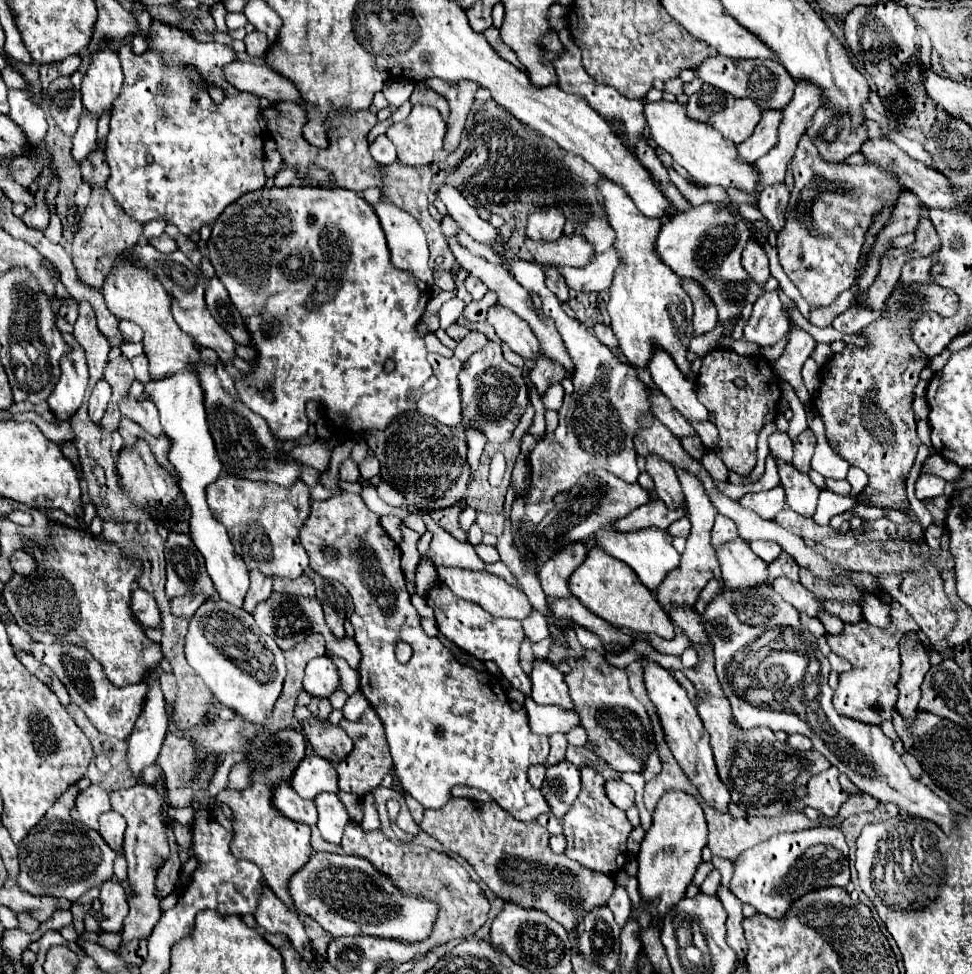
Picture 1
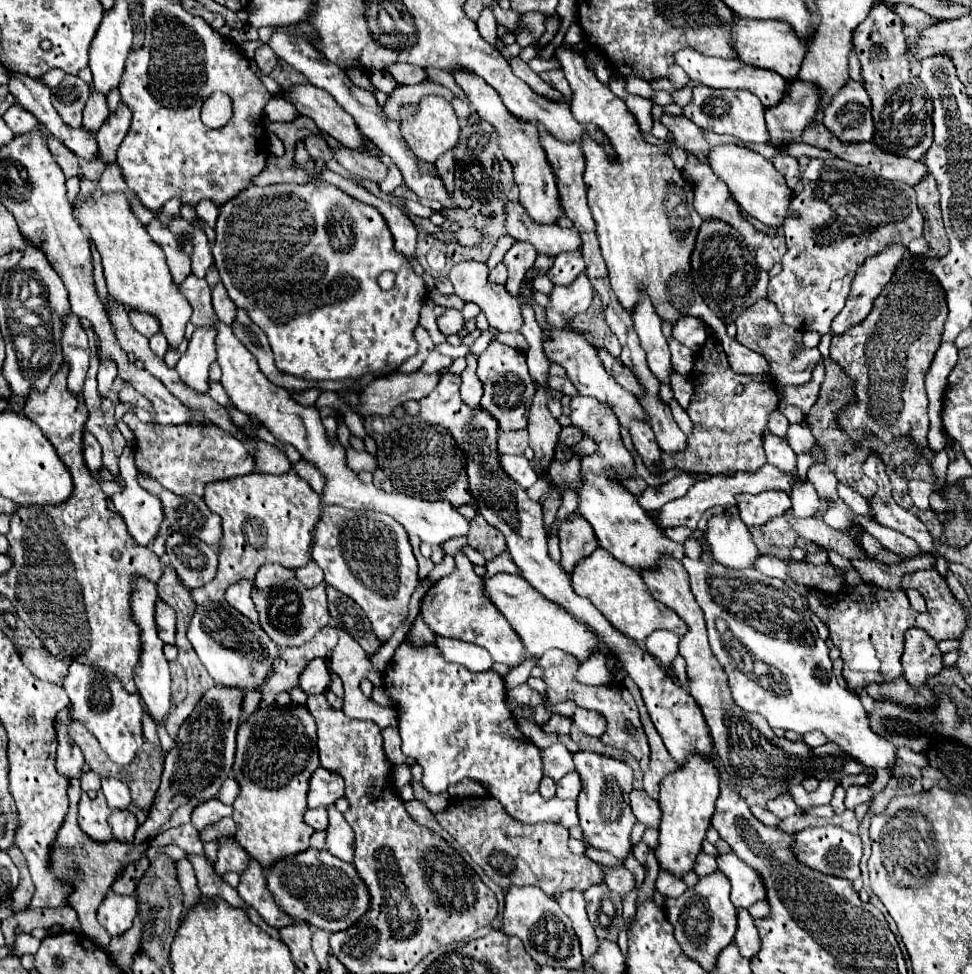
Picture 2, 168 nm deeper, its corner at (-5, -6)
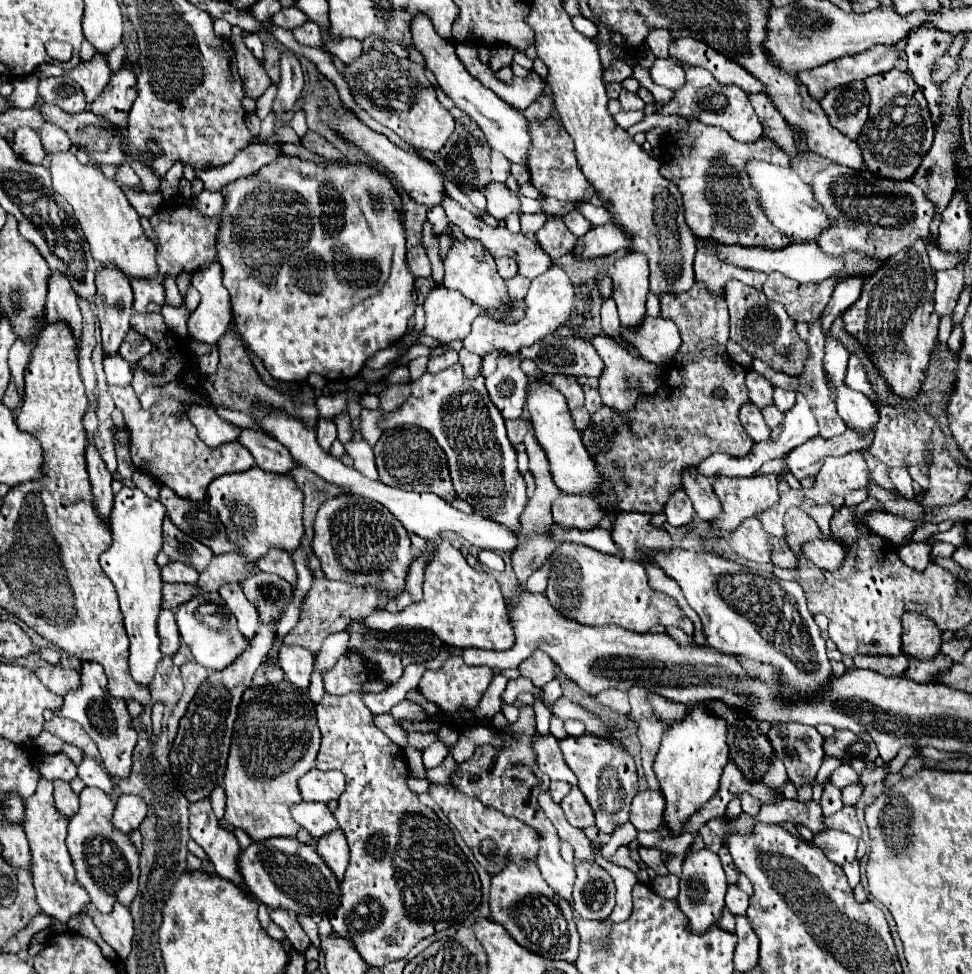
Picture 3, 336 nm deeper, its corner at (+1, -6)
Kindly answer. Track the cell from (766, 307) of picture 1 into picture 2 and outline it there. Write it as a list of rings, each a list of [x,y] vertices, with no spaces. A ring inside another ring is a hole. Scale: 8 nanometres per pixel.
[[[813,158],[803,172],[803,192],[791,202],[791,208],[799,218],[787,218],[783,222],[783,232],[787,238],[787,254],[781,260],[781,272],[769,280],[767,298],[777,304],[783,320],[797,330],[815,330],[819,334],[831,332],[831,320],[843,310],[851,280],[857,268],[877,252],[891,244],[909,246],[911,240],[923,236],[923,214],[917,208],[915,190],[903,182],[889,182],[875,178],[867,168],[855,166],[851,162],[831,158]]]

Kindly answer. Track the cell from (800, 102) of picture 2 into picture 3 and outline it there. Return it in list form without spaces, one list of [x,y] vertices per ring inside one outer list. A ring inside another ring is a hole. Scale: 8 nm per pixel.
[[[895,44],[891,46],[871,46],[869,50],[865,50],[863,54],[855,54],[855,56],[845,56],[845,58],[837,58],[833,62],[827,62],[825,66],[819,66],[815,70],[803,70],[797,74],[797,78],[807,86],[807,92],[813,100],[821,100],[831,88],[839,88],[839,86],[845,86],[853,80],[865,80],[869,76],[875,76],[875,74],[881,74],[881,72],[889,72],[895,68],[895,64],[903,58],[903,52],[897,50]]]

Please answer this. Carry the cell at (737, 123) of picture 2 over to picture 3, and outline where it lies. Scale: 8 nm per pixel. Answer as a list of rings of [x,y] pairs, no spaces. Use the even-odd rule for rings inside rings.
[[[687,68],[685,72],[687,72],[687,84],[679,92],[675,92],[675,98],[665,108],[659,110],[661,116],[675,114],[681,118],[693,118],[705,122],[707,126],[719,126],[739,142],[755,142],[763,136],[763,126],[749,102],[747,92],[743,92],[739,86],[725,86],[715,82],[715,78],[701,68]]]

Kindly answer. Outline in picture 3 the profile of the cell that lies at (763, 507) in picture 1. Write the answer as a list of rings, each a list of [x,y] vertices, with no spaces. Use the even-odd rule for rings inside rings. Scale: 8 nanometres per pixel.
[[[777,476],[763,478],[715,478],[713,488],[725,506],[725,514],[713,522],[721,532],[733,532],[743,520],[759,516],[779,502]]]

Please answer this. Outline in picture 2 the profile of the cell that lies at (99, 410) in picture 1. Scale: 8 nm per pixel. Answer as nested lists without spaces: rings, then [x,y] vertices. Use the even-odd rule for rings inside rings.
[[[103,358],[103,360],[101,360],[101,366],[99,366],[99,374],[97,374],[99,394],[101,394],[101,396],[107,396],[107,392],[111,390],[115,378],[117,378],[117,366],[115,366],[115,362]]]

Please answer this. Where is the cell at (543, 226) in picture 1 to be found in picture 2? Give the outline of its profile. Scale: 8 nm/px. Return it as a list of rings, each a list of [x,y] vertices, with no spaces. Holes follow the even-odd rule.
[[[455,70],[453,78],[455,78],[455,84],[463,90],[471,108],[483,120],[491,122],[491,126],[495,128],[503,156],[513,166],[515,184],[521,192],[519,200],[521,200],[523,208],[527,210],[527,214],[539,224],[557,224],[557,218],[563,216],[563,208],[559,204],[559,190],[555,186],[555,174],[553,174],[551,166],[547,166],[545,150],[541,148],[539,138],[537,138],[537,126],[531,126],[529,122],[523,122],[521,118],[513,118],[511,112],[503,106],[499,94],[495,94],[495,90],[491,90],[491,86],[487,86],[479,76],[467,74],[467,70]]]

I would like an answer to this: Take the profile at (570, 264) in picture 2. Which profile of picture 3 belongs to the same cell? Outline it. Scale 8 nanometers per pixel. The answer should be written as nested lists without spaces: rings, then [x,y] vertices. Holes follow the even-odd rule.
[[[615,224],[595,226],[585,236],[581,236],[571,250],[577,260],[593,260],[613,252],[623,252],[629,246],[629,236]]]

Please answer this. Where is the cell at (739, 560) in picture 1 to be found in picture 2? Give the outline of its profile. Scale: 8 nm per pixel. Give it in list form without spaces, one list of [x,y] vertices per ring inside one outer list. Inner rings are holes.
[[[727,510],[713,512],[709,516],[707,540],[713,558],[735,570],[751,568],[753,560],[759,556],[747,526],[739,520],[739,516],[727,518]]]

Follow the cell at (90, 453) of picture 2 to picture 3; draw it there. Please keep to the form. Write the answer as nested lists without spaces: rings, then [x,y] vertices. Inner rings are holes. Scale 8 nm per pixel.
[[[89,442],[85,450],[87,458],[87,470],[89,470],[89,480],[93,486],[93,496],[95,496],[95,506],[101,518],[109,518],[109,510],[113,508],[113,490],[111,490],[111,474],[105,468],[105,462],[97,454],[97,448]]]

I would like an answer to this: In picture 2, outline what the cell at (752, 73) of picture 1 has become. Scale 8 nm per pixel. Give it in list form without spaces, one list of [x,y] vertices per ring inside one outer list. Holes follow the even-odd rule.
[[[679,50],[679,54],[675,54],[675,62],[689,74],[689,78],[693,82],[701,82],[705,86],[711,88],[731,88],[731,90],[749,90],[753,92],[761,104],[765,108],[777,106],[781,102],[781,98],[787,92],[787,80],[771,70],[759,70],[759,68],[751,68],[739,60],[723,60],[723,58],[715,58],[715,56],[705,56],[705,54],[697,54],[697,50]]]

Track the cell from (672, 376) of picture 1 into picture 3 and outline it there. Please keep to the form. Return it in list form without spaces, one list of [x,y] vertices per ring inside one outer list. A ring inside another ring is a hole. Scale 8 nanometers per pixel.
[[[629,254],[617,260],[611,278],[621,326],[637,330],[643,324],[649,294],[649,266],[645,258],[641,258],[641,254]]]

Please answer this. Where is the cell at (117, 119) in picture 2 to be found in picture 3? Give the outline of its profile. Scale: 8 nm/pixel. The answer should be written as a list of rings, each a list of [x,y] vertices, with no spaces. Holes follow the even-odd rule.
[[[121,68],[111,78],[107,90],[101,92],[101,98],[97,98],[97,102],[93,102],[93,108],[89,110],[119,130],[125,128],[127,114],[131,110],[135,96],[137,96],[137,82],[133,78],[133,72]]]

